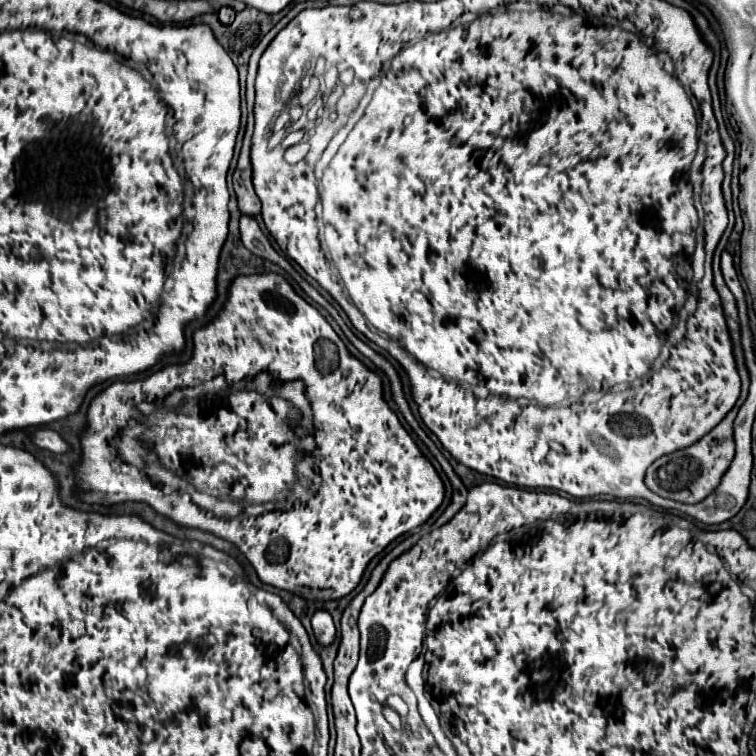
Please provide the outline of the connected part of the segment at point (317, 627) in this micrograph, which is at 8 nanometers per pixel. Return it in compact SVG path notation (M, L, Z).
M321 607L321 609L315 611L315 615L311 617L311 627L313 627L313 633L315 633L315 637L317 637L319 643L329 645L335 639L333 617L331 617L331 613L325 607Z

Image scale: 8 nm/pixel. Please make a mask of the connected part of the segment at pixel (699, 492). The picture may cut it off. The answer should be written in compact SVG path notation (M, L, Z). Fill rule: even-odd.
M745 391L739 397L733 411L729 411L729 415L725 415L725 419L713 431L709 431L703 439L699 439L691 447L679 449L679 451L671 453L671 455L665 455L665 457L657 459L647 469L647 475L645 475L647 487L651 491L655 491L657 495L661 495L661 497L681 501L681 503L699 503L707 495L711 495L717 489L717 485L721 483L721 477L725 475L725 471L729 469L729 465L733 461L733 455L735 455L733 419L737 417L737 411L741 409L743 401L745 401Z

